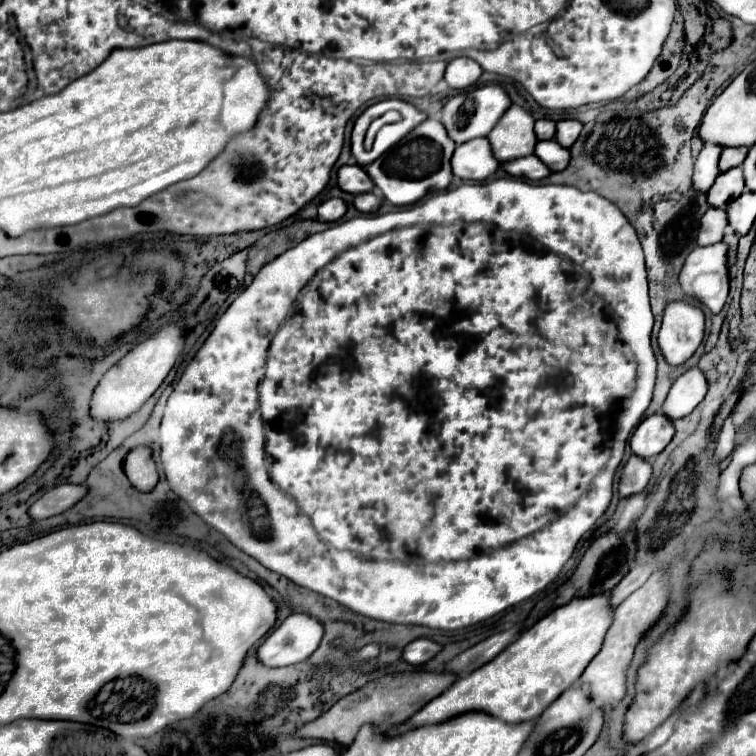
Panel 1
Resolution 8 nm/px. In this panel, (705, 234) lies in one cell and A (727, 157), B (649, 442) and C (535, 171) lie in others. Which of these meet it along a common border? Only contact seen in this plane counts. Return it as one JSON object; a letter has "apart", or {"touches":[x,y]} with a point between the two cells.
{"A":"apart","B":"apart","C":"apart"}

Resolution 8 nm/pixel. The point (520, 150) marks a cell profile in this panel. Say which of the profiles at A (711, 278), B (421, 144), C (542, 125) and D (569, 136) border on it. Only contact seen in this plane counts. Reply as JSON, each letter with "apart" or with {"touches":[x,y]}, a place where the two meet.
{"A":"apart","B":"apart","C":{"touches":[534,130]},"D":"apart"}

